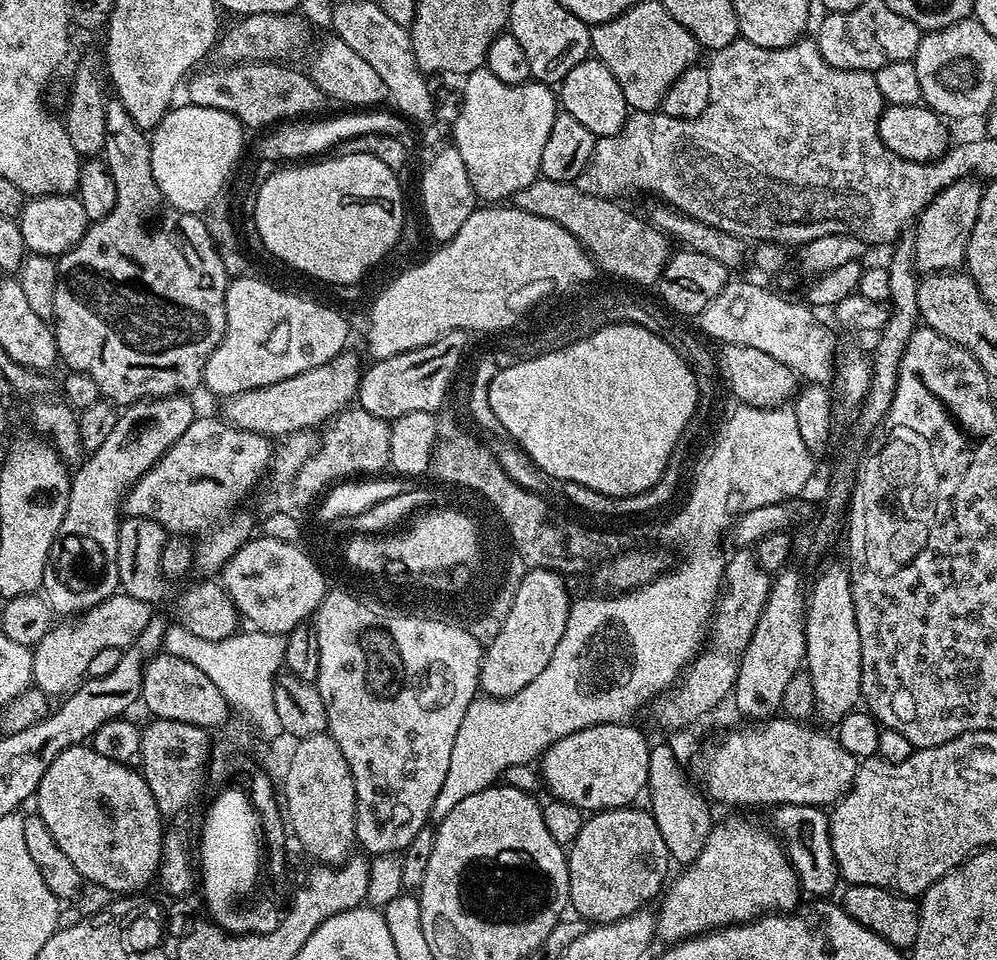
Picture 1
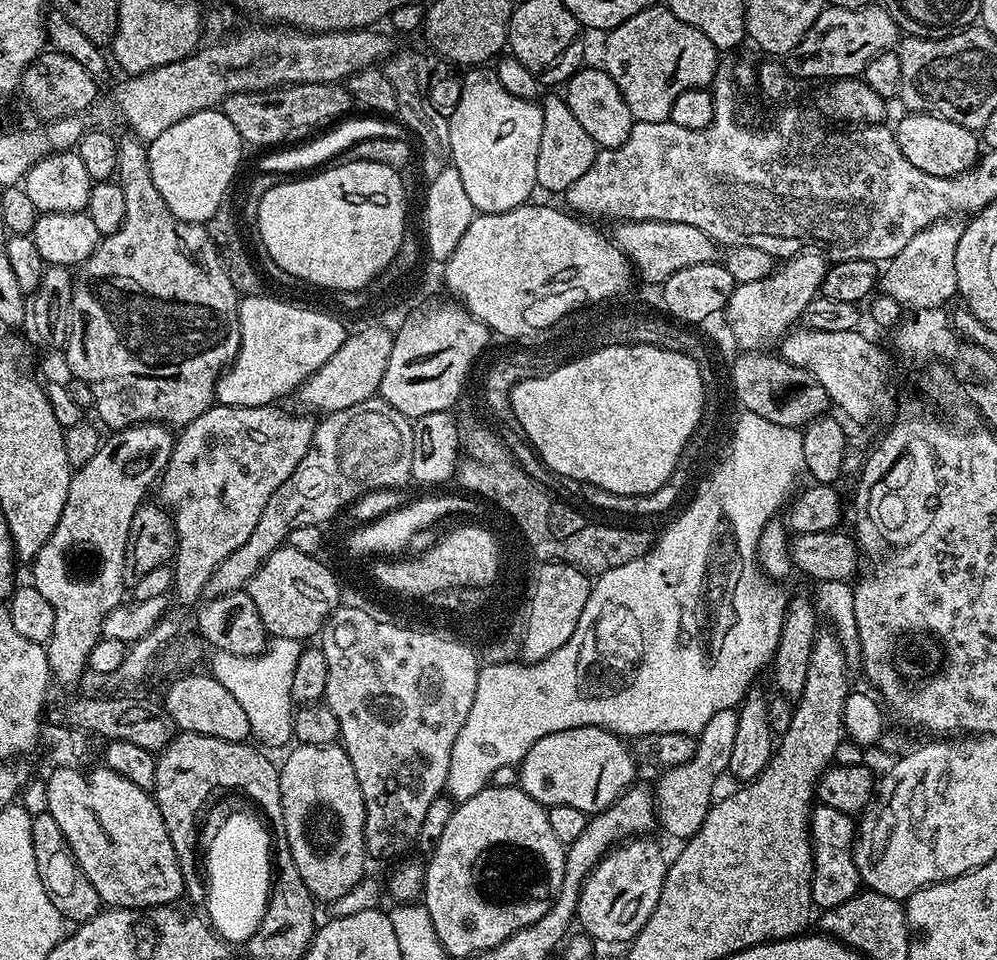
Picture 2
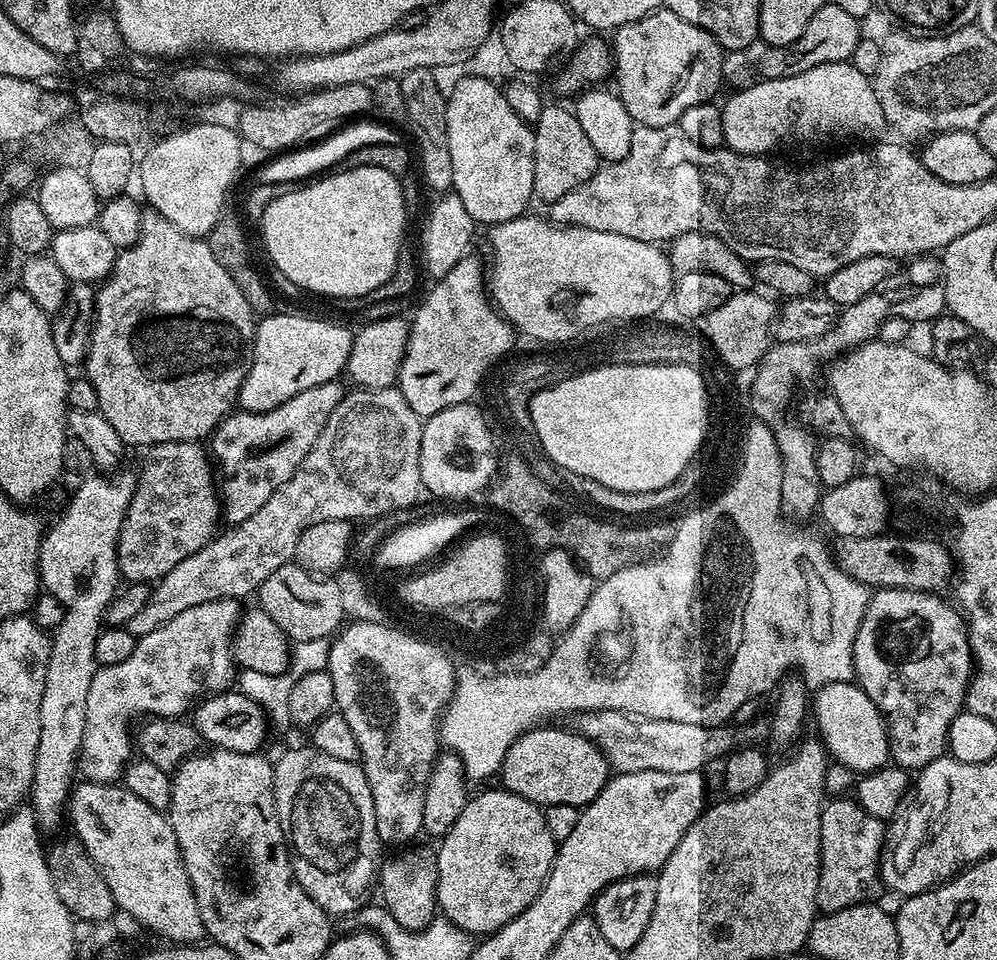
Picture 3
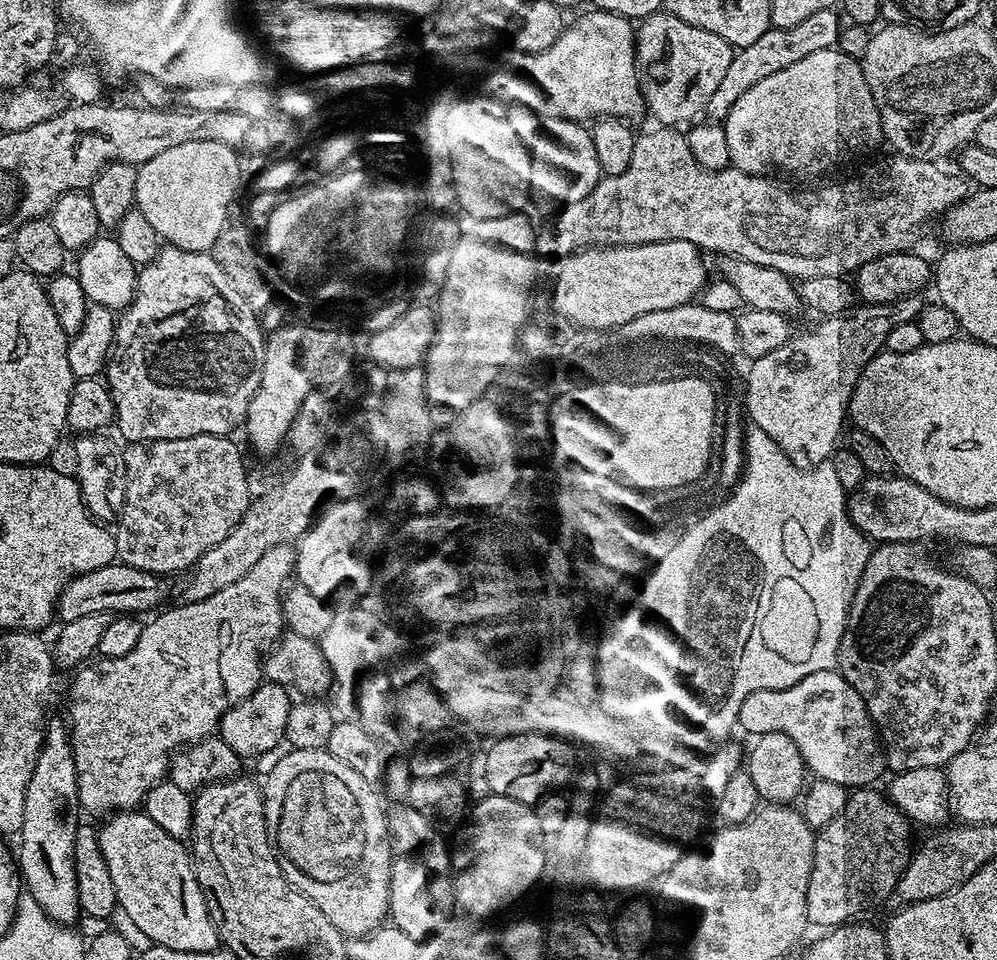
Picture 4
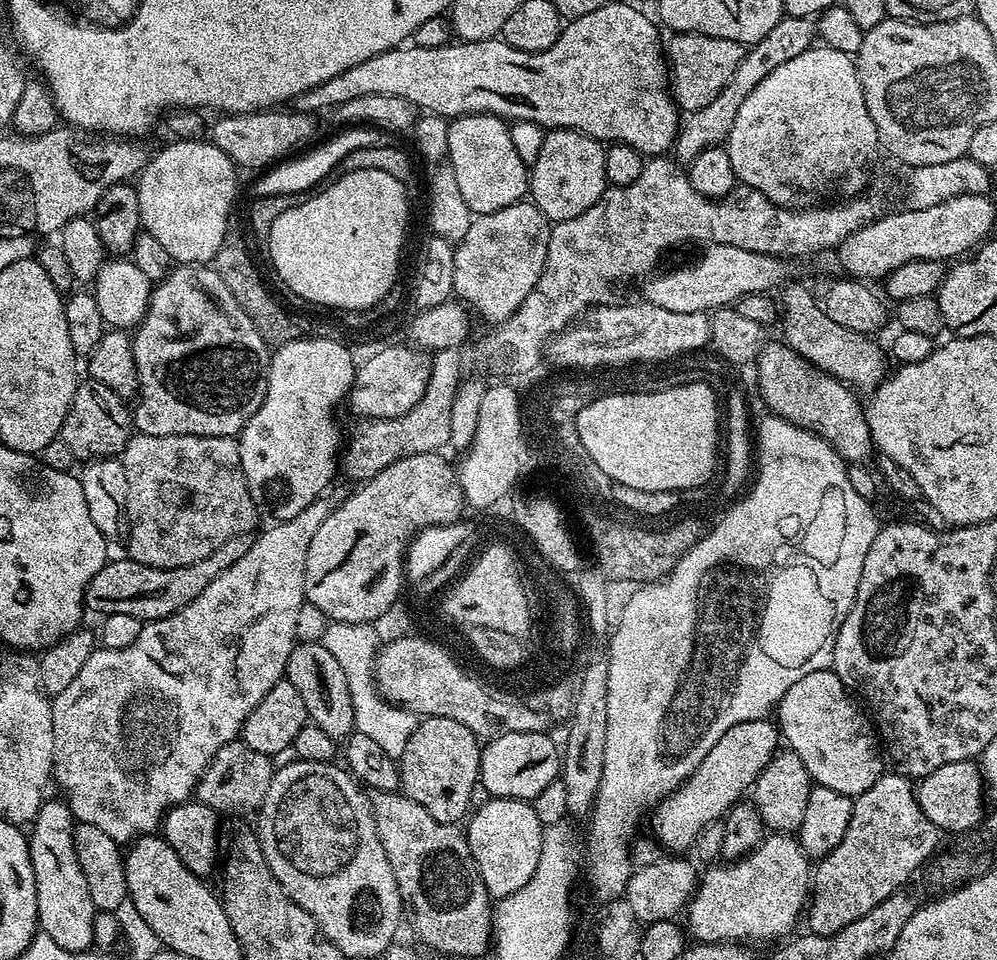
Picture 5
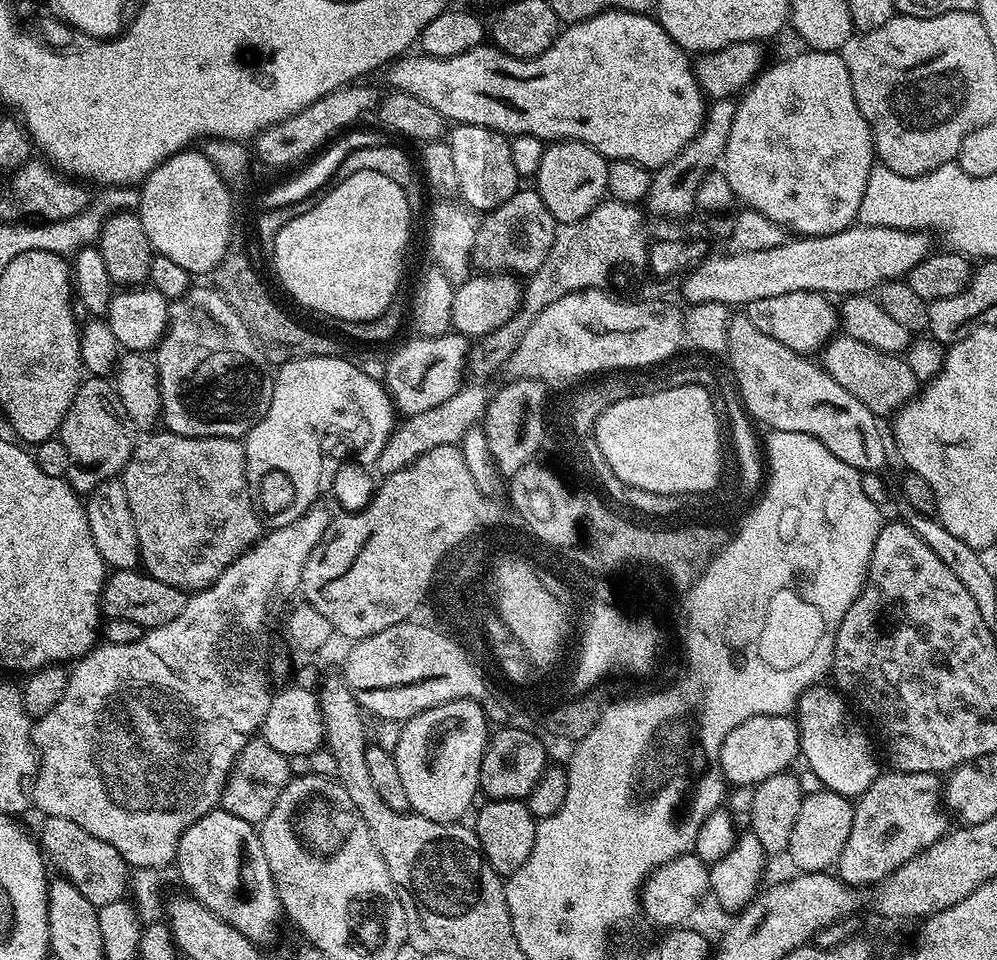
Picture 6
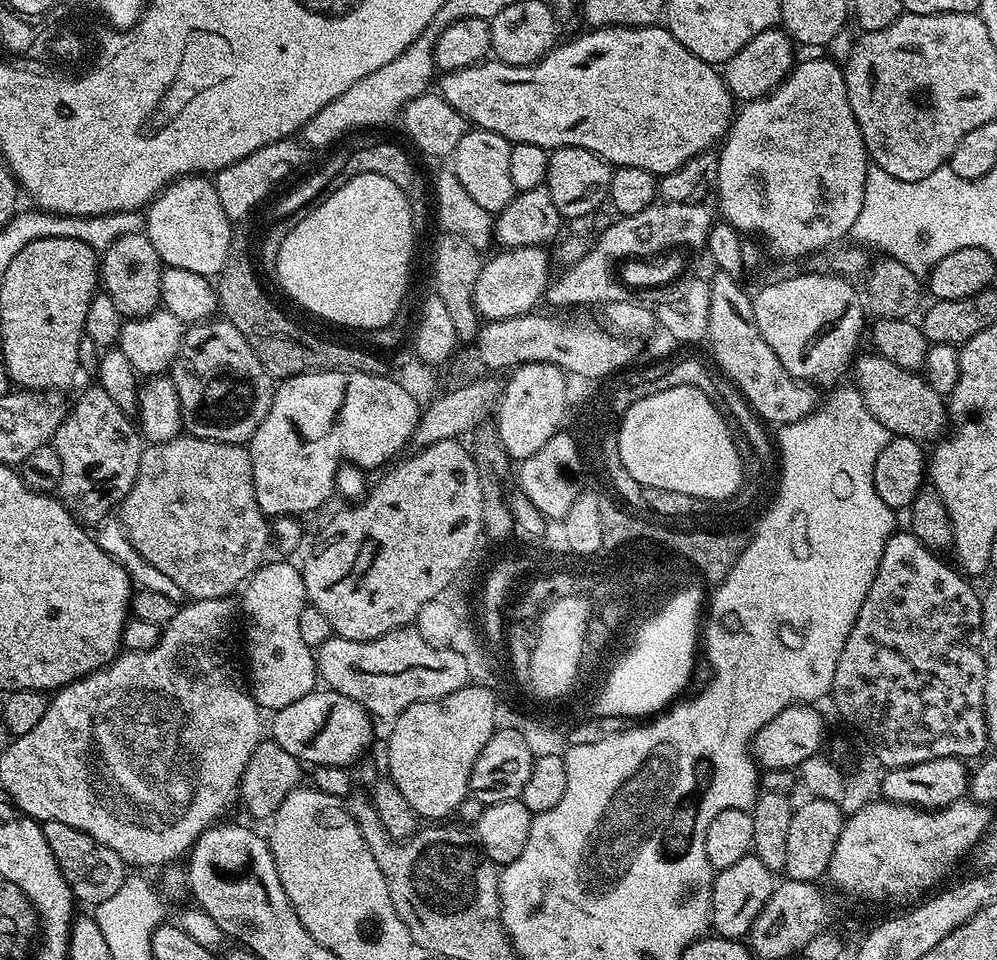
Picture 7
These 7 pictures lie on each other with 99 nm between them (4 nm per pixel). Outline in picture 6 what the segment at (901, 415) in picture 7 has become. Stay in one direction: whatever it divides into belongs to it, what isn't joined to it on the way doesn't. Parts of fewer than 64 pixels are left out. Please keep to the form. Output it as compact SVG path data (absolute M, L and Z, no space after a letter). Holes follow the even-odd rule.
M837 334L824 345L823 356L822 367L830 374L830 378L850 390L850 394L854 394L854 398L858 398L858 402L862 402L862 406L870 409L877 418L891 417L918 395L916 375L914 370L910 370L903 355L874 350L874 346L858 342L858 338Z

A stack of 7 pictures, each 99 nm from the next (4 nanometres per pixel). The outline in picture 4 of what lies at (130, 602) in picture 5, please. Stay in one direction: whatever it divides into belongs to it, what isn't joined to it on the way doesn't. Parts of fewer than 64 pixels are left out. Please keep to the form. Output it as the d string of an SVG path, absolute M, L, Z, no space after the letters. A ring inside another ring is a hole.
M113 562L102 566L98 570L82 572L72 577L67 586L60 592L60 601L56 603L56 616L63 622L74 622L74 618L82 618L91 612L111 612L113 614L141 614L148 612L159 600L168 596L168 583L165 577L156 572L138 570L129 564Z

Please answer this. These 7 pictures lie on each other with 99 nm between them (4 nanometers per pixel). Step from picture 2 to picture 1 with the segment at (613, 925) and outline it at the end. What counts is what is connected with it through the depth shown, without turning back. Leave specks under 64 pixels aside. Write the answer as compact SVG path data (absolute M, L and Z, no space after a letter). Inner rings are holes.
M629 806L626 808L607 808L605 812L591 813L591 815L585 819L582 830L578 834L578 838L574 838L574 842L567 849L566 855L568 858L568 902L571 911L576 911L582 919L588 920L584 922L591 922L593 925L609 924L615 920L626 918L635 912L647 909L649 907L648 903L650 903L652 899L655 901L657 897L659 897L661 893L665 891L666 881L669 879L668 864L670 865L670 857L668 854L668 849L666 848L666 842L662 840L661 831L658 830L658 825L652 817L651 812L645 810L644 808L643 810L640 809L640 806Z

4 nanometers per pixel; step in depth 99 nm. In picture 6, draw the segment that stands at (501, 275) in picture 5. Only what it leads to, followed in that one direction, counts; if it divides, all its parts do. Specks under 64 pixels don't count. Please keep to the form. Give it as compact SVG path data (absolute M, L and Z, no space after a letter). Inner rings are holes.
M521 187L502 206L487 213L476 229L476 245L472 251L472 263L485 273L507 272L527 278L546 262L550 246L554 246L557 222L554 214L546 210L546 202L531 187Z

